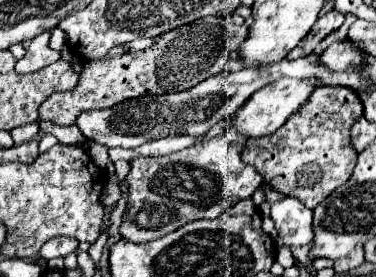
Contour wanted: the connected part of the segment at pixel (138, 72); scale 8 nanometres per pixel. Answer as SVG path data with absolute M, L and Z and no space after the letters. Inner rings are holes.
M203 17L163 33L157 37L155 45L145 51L125 53L113 59L87 61L79 75L77 87L73 91L49 95L39 107L39 119L57 125L73 125L77 115L87 109L107 109L125 99L141 95L161 95L191 89L211 75L235 71L243 63L239 57L239 47L247 37L249 29L245 25L233 25L225 17Z

